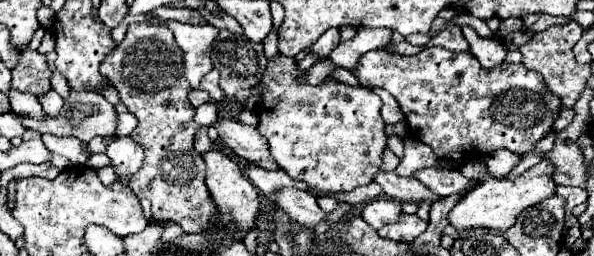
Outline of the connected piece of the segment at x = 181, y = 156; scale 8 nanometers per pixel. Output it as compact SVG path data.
M130 24L126 30L126 38L120 46L116 46L100 64L100 74L108 84L118 90L120 102L126 104L128 112L138 118L136 130L130 134L134 142L144 148L144 168L130 178L128 186L138 198L148 198L152 202L152 218L156 220L174 220L182 226L184 232L200 232L204 228L212 228L216 222L216 206L208 196L208 188L204 184L204 160L202 154L194 150L194 136L198 132L198 124L194 122L196 110L188 102L190 84L184 80L184 60L182 50L170 48L174 40L168 40L168 28L156 28L152 24Z

